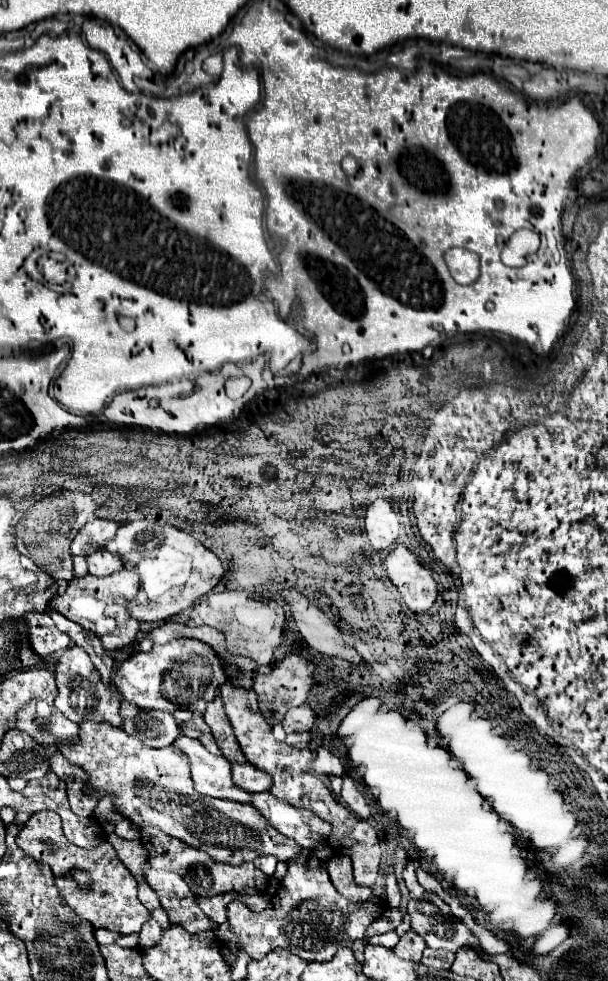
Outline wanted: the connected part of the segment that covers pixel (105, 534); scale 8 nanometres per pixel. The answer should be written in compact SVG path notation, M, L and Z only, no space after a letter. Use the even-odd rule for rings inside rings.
M103 519L89 521L71 542L70 551L73 555L91 555L103 549L115 531L117 525L111 521L103 521Z

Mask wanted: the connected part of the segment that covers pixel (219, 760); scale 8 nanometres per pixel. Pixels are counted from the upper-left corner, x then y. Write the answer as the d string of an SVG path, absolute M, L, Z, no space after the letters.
M181 735L181 739L177 739L177 743L173 745L187 755L195 789L201 795L249 803L251 795L247 791L237 789L231 781L231 765L225 757L209 753L201 743L197 743L197 739L187 739L185 735Z

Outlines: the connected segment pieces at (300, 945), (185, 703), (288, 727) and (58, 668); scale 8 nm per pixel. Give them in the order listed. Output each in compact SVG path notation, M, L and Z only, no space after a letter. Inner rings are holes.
M303 849L299 857L289 863L289 871L265 911L253 913L243 903L233 901L227 907L227 917L241 947L253 959L265 957L271 949L285 947L305 961L329 961L339 947L351 947L353 941L363 939L367 923L371 923L381 909L383 905L379 905L377 899L351 903L339 895L325 871L325 863L321 863L313 851Z
M175 639L167 645L155 645L147 653L135 653L125 659L115 671L113 685L117 691L133 701L139 709L161 709L161 711L177 711L189 709L193 713L205 711L205 705L215 697L217 687L225 683L227 677L223 673L223 659L215 653L215 649L199 639ZM167 669L169 669L169 691L167 685Z
M305 703L301 707L295 707L293 711L289 711L283 719L283 729L285 733L301 733L301 731L311 731L315 723L315 713L313 709Z
M71 647L67 649L57 665L55 665L55 681L57 681L57 697L55 697L55 707L71 721L83 723L83 721L105 721L113 727L121 727L123 719L119 715L119 701L121 697L113 691L107 689L101 683L101 675L93 667L89 655L81 647Z

